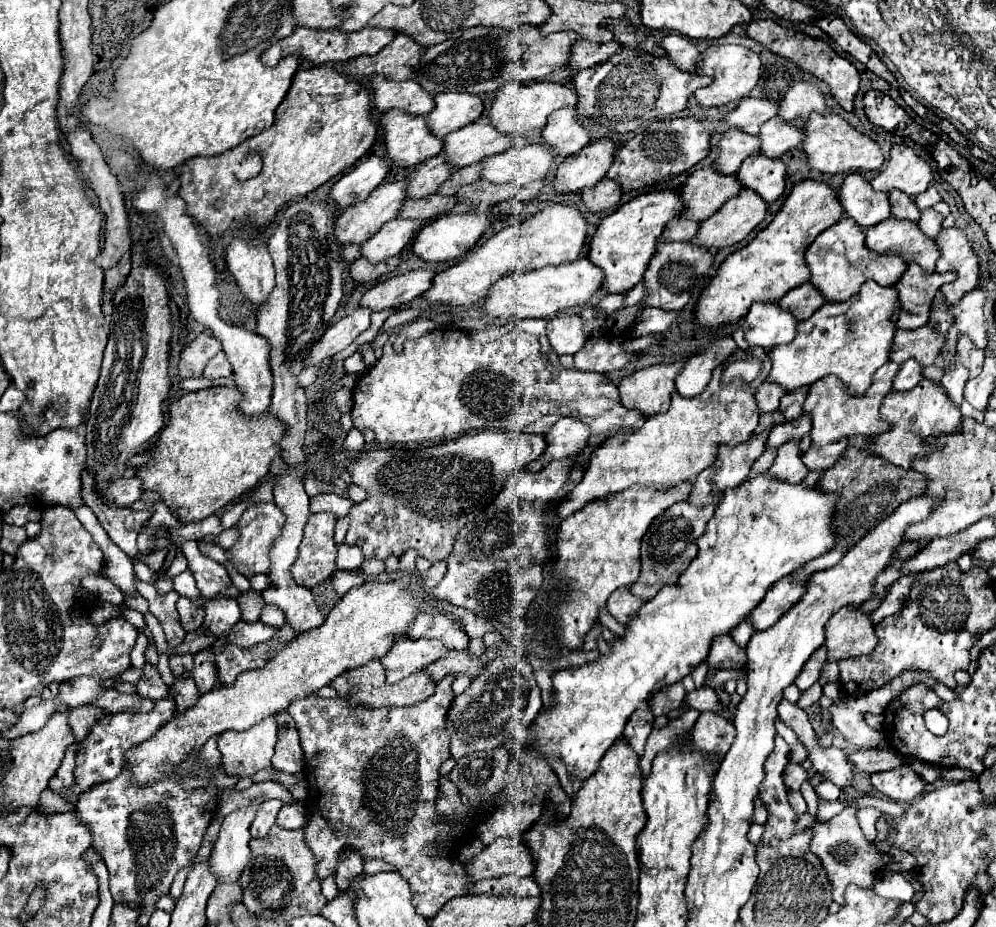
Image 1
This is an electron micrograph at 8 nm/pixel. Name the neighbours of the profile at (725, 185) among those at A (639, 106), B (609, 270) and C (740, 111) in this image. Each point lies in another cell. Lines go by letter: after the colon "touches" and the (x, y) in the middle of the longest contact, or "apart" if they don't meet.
A: apart
B: touches (681, 203)
C: apart

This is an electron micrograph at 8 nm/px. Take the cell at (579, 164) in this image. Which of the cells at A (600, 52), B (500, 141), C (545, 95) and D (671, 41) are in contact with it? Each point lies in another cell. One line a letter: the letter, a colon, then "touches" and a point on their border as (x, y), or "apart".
A: apart
B: apart
C: apart
D: apart

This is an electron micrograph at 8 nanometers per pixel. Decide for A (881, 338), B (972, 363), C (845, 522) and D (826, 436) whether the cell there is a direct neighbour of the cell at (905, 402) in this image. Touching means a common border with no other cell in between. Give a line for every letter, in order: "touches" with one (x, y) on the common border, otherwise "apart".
A: apart
B: apart
C: touches (887, 461)
D: touches (882, 417)

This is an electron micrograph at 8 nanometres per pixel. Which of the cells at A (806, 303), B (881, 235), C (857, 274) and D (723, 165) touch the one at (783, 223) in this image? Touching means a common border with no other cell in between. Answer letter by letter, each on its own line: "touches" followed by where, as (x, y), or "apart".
A: touches (791, 289)
B: apart
C: touches (813, 241)
D: apart

